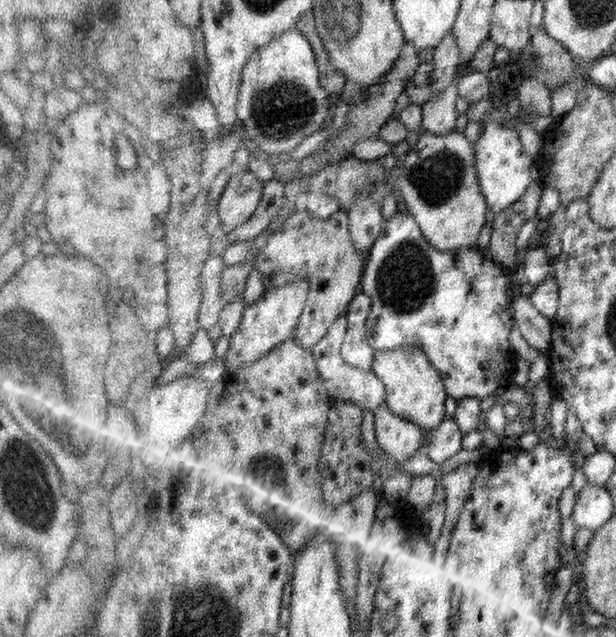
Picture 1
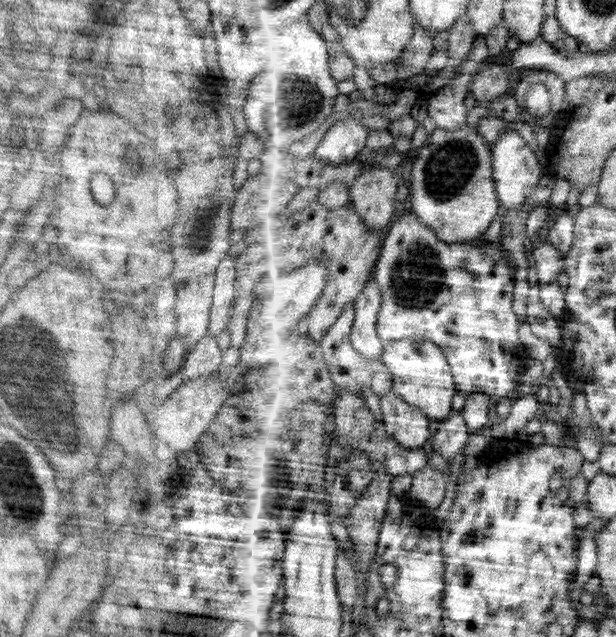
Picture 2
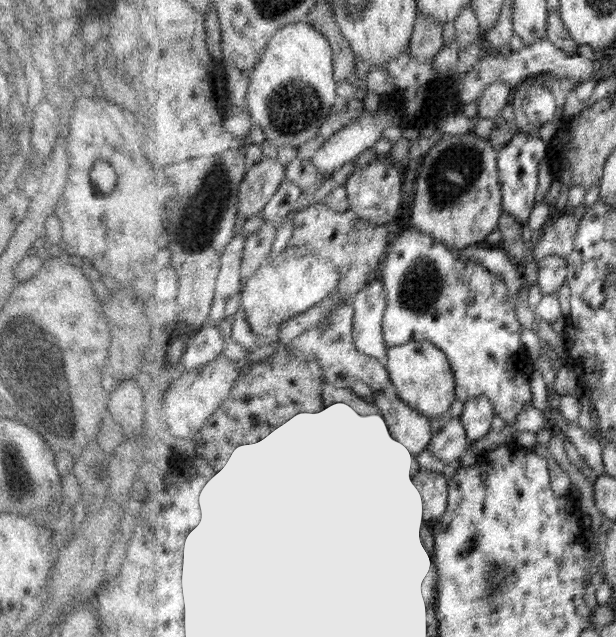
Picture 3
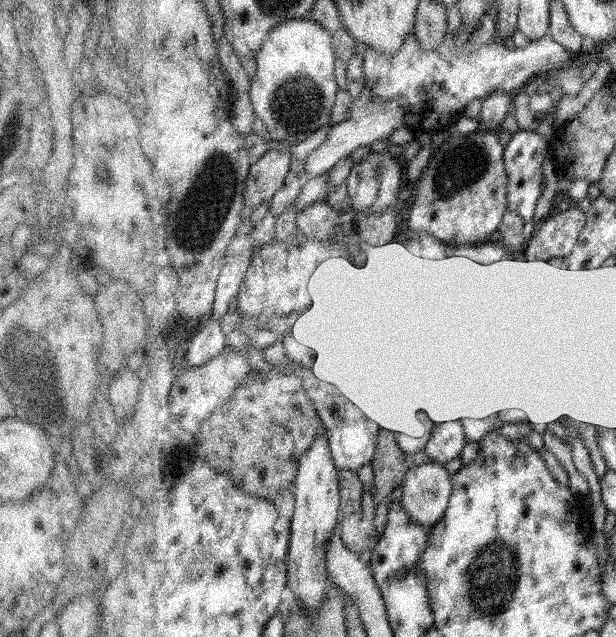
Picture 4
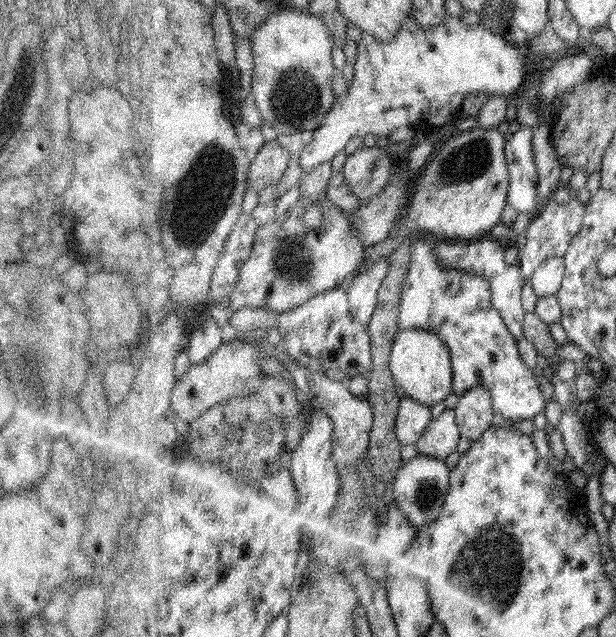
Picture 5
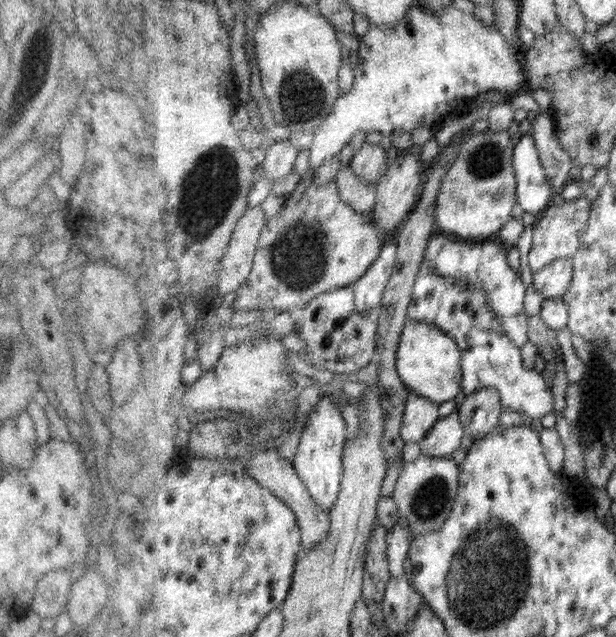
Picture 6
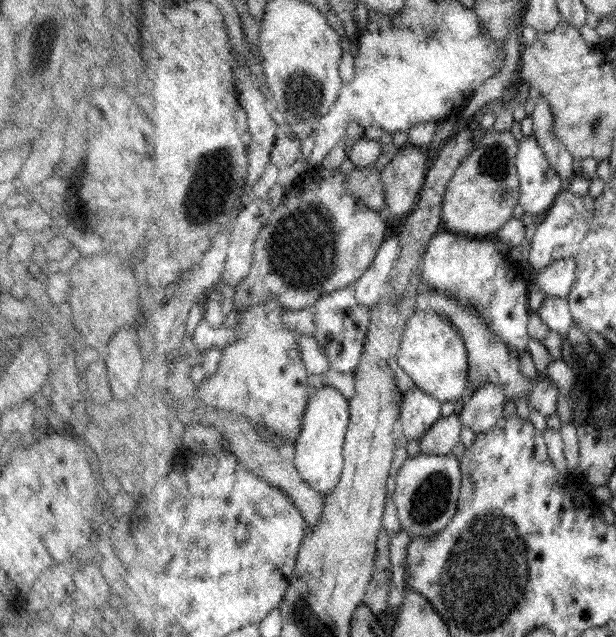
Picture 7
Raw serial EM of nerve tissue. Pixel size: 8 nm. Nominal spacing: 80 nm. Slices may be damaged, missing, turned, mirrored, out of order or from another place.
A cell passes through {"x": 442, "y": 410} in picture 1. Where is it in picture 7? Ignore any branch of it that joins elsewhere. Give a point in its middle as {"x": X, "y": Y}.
{"x": 432, "y": 353}

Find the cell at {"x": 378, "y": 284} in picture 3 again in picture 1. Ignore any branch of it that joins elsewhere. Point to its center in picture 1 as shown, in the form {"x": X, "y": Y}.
{"x": 359, "y": 353}

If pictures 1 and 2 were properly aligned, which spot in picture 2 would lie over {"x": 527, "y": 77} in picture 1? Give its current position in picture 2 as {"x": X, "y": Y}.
{"x": 534, "y": 73}

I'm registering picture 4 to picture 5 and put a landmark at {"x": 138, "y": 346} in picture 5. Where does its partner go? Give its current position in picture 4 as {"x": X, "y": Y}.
{"x": 143, "y": 348}

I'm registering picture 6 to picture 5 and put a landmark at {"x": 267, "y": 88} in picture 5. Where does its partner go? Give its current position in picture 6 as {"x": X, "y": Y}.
{"x": 272, "y": 90}

